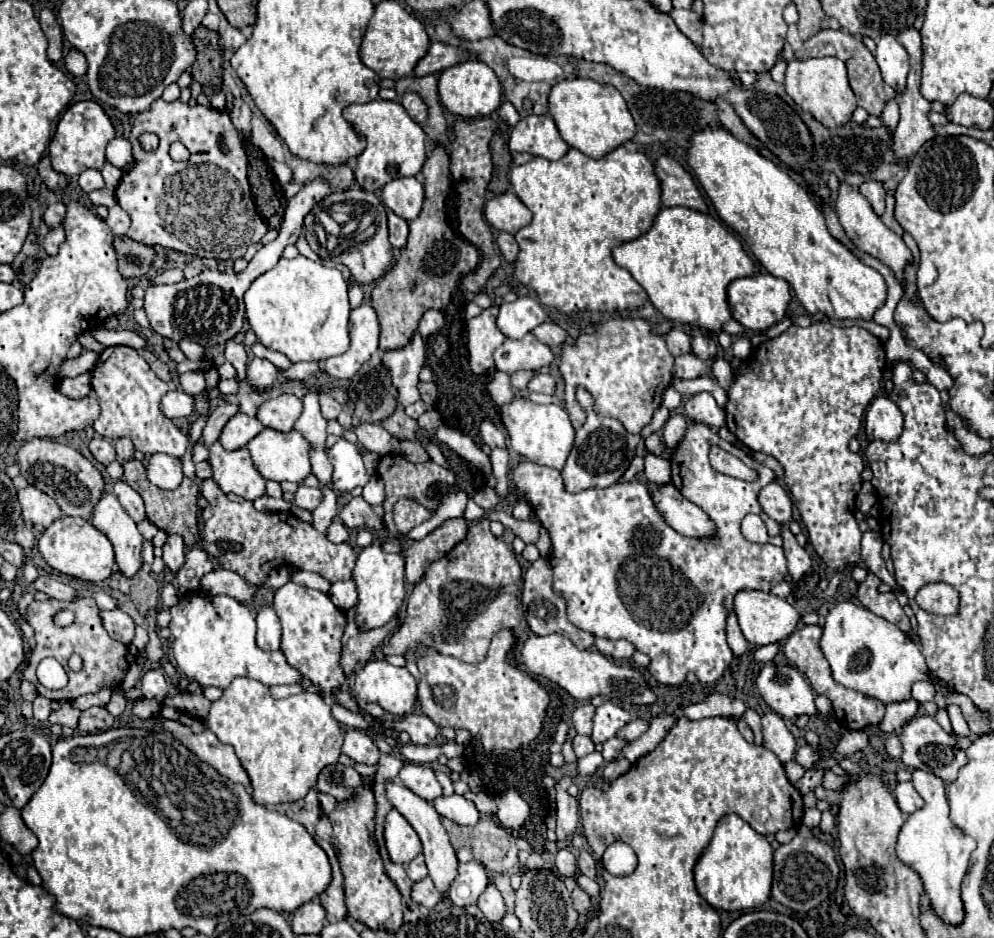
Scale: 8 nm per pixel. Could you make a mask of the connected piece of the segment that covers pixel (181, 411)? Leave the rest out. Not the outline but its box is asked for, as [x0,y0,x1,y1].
[160,389,194,421]

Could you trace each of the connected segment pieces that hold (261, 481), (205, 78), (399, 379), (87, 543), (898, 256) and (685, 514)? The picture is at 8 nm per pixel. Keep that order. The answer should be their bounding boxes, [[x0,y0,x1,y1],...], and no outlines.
[[208,441,266,501],[192,25,222,97],[382,331,426,405],[38,517,116,583],[834,181,912,275],[652,483,714,537]]

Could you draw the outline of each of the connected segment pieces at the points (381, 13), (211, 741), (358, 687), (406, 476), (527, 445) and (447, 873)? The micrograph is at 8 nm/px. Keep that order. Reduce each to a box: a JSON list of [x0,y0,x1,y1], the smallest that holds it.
[[360,1,430,79],[164,721,252,793],[354,661,418,715],[378,455,444,533],[500,397,574,471],[386,781,458,895]]

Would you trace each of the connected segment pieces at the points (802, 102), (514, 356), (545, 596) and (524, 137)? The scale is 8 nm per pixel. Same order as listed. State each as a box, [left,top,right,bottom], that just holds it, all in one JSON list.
[[786,57,856,127],[494,333,554,373],[522,557,594,649],[508,115,568,161]]

